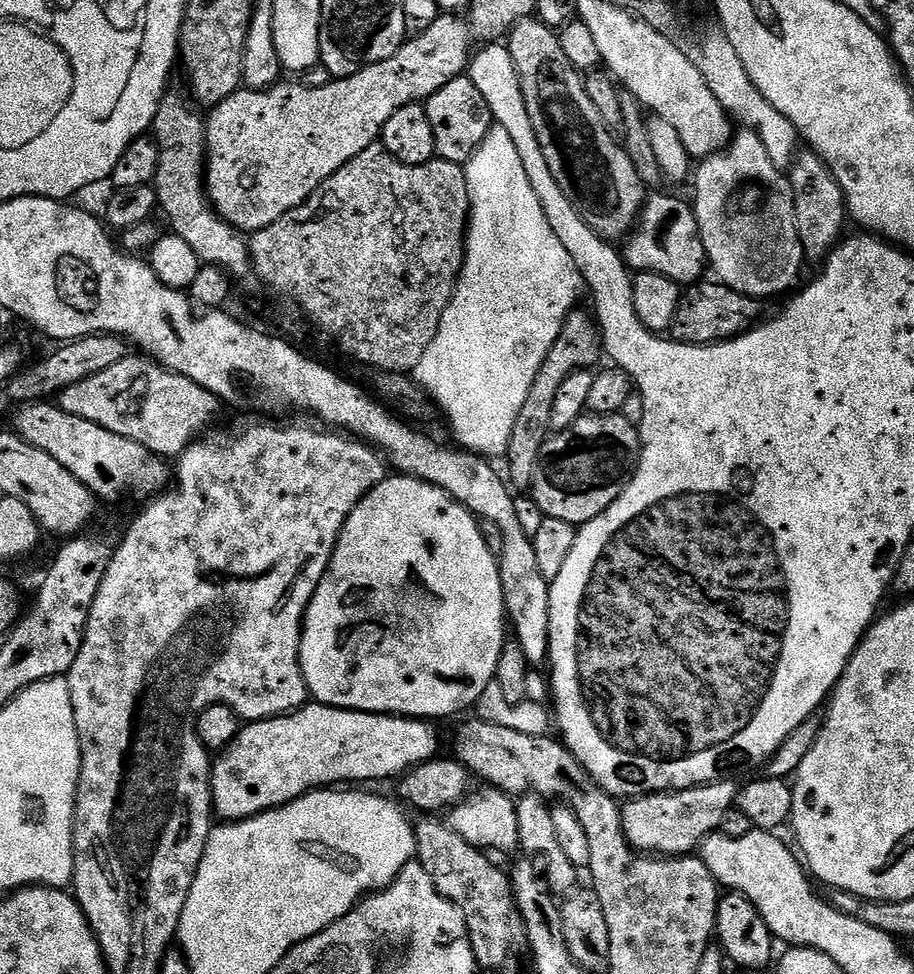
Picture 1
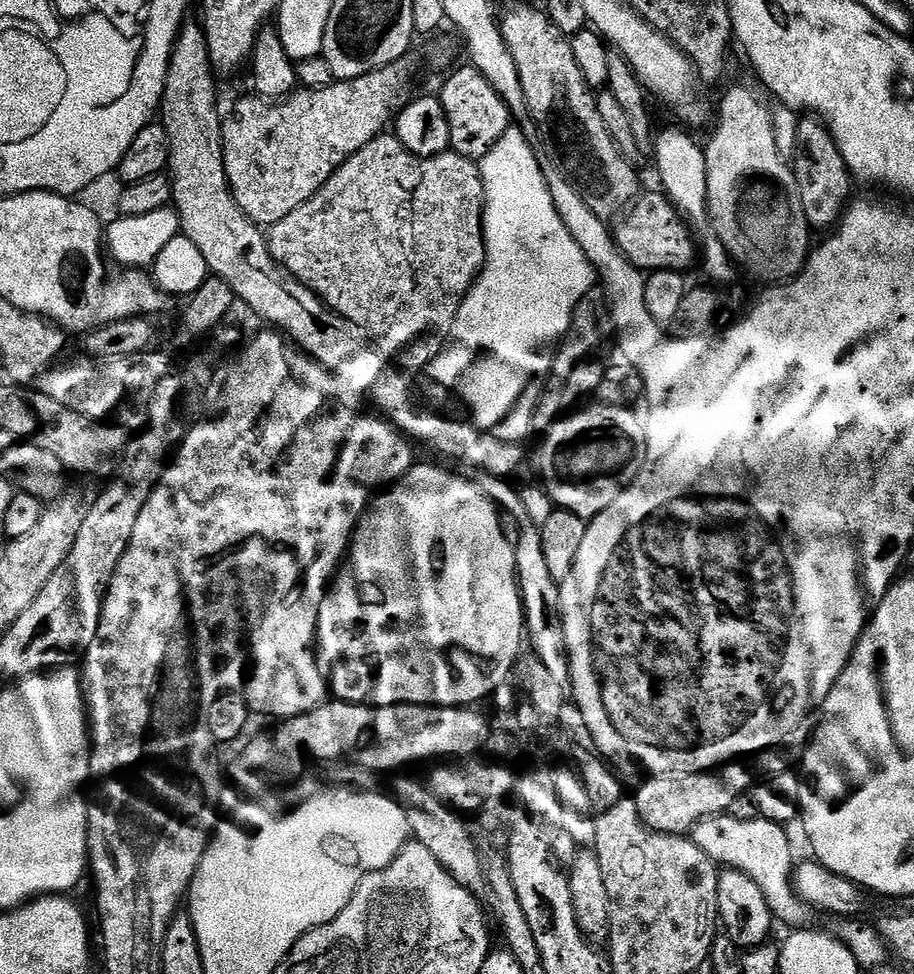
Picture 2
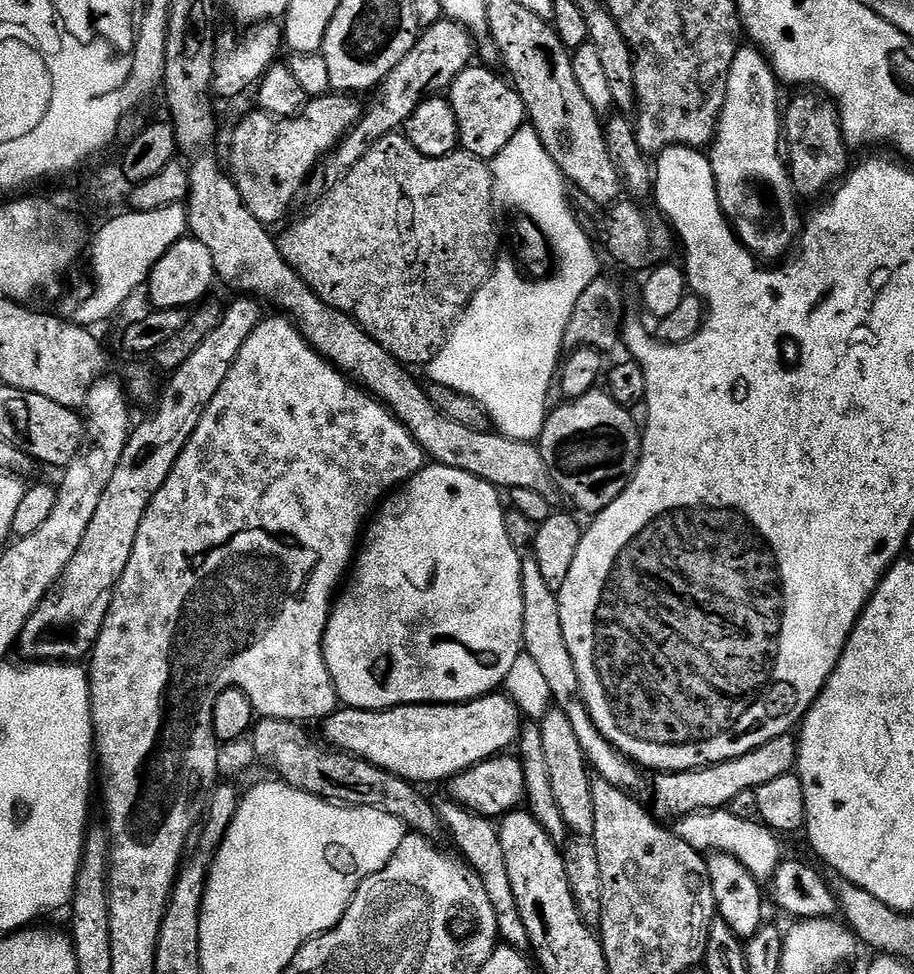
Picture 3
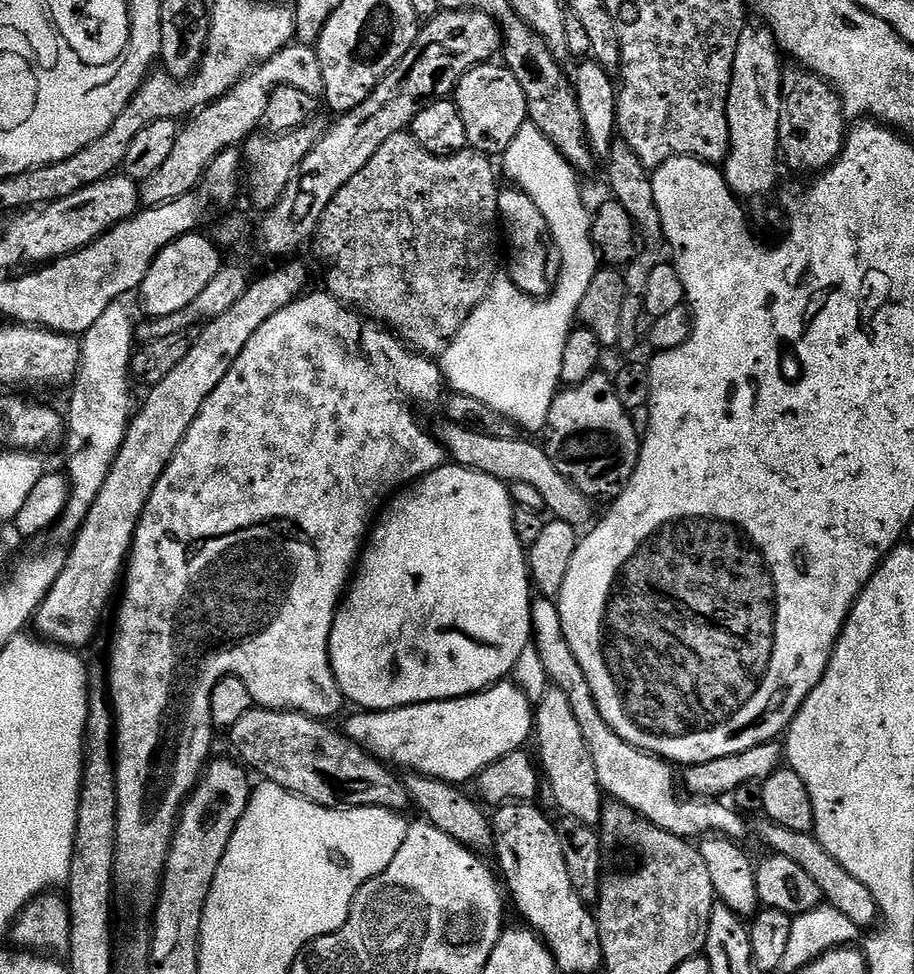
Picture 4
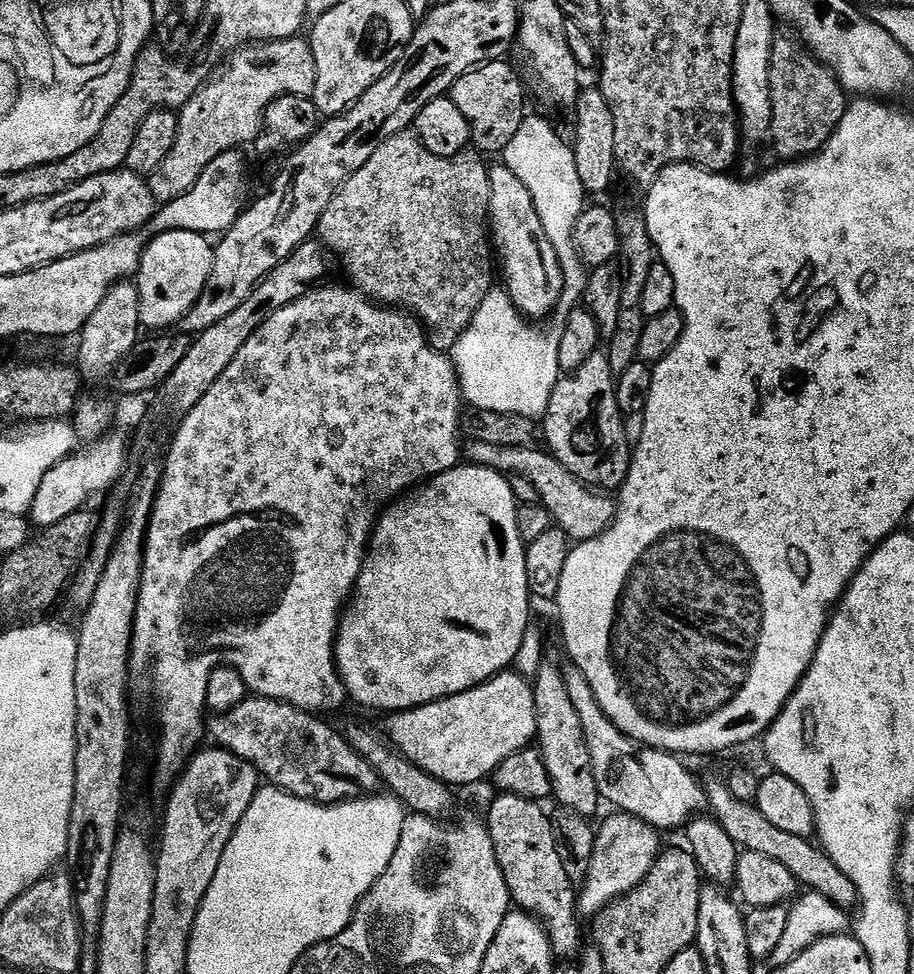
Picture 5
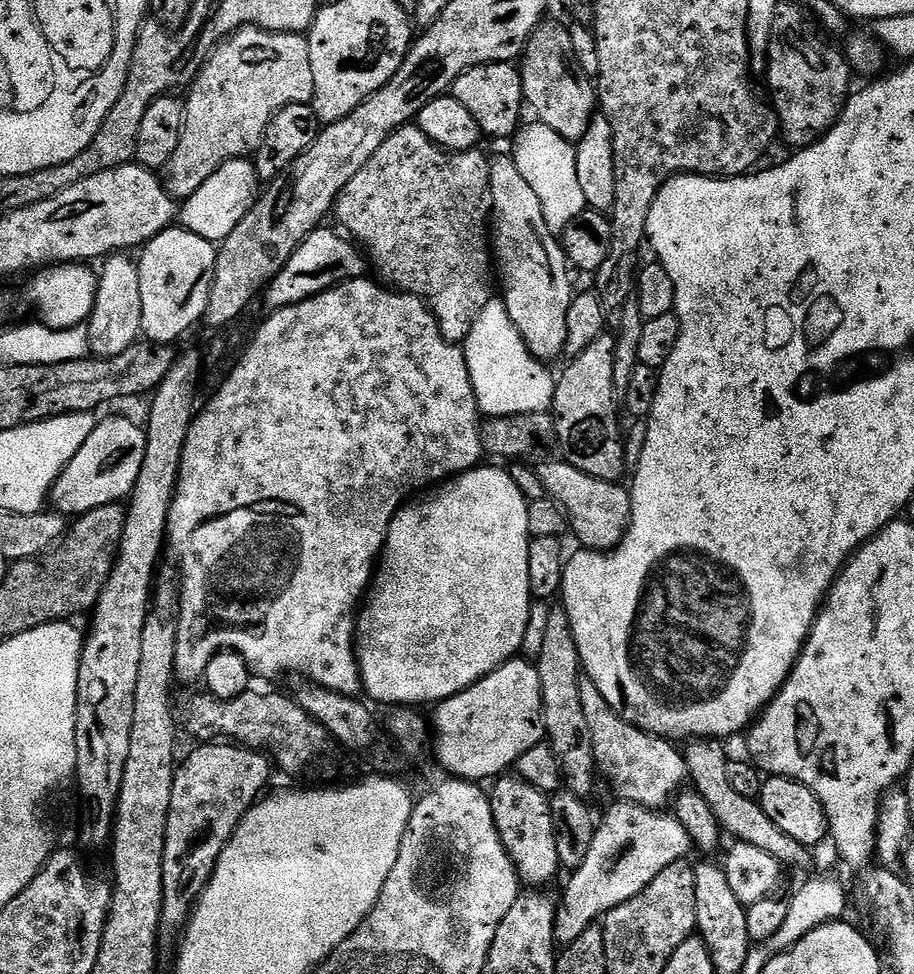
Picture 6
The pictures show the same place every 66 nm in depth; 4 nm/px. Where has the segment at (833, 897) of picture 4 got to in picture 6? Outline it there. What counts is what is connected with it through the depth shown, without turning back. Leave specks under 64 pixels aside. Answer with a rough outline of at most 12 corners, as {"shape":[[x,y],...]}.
{"shape":[[716,738],[682,753],[693,789],[733,841],[766,850],[785,869],[813,853],[786,838],[756,800],[730,786],[730,753]]}

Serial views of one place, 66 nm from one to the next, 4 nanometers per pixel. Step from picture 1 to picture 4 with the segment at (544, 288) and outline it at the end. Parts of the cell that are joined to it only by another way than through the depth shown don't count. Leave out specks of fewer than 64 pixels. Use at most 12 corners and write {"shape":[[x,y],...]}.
{"shape":[[529,122],[504,151],[558,253],[551,293],[493,280],[438,363],[536,432],[602,261],[578,173]]}

